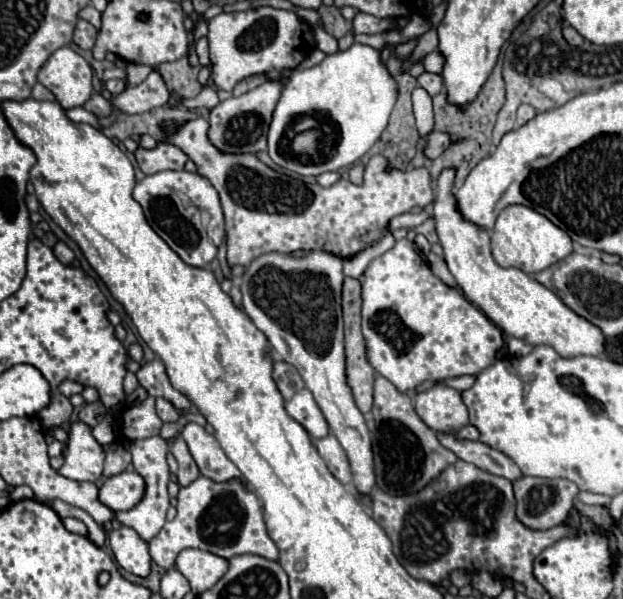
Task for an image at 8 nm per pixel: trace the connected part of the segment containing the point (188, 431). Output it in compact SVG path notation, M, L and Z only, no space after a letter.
M188 423L182 429L182 439L188 443L188 449L200 469L200 475L210 477L212 481L218 483L240 479L246 485L238 467L226 457L224 449L218 445L214 435L210 435L204 427L196 423Z

